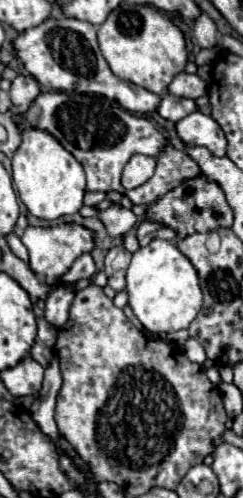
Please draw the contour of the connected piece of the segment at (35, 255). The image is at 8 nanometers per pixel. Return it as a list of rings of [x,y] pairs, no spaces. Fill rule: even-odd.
[[[60,224],[56,228],[30,228],[28,226],[22,236],[22,242],[30,252],[30,268],[38,276],[46,278],[48,282],[54,282],[56,278],[64,276],[80,254],[90,252],[94,248],[94,236],[90,234],[90,230],[78,224]]]

